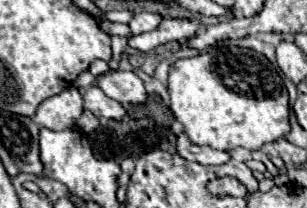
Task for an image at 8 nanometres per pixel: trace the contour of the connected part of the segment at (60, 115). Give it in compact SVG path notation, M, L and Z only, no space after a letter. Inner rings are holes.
M68 87L62 93L44 99L32 121L40 127L52 129L52 131L62 131L68 127L74 127L76 119L82 115L82 95L78 93L76 87Z

